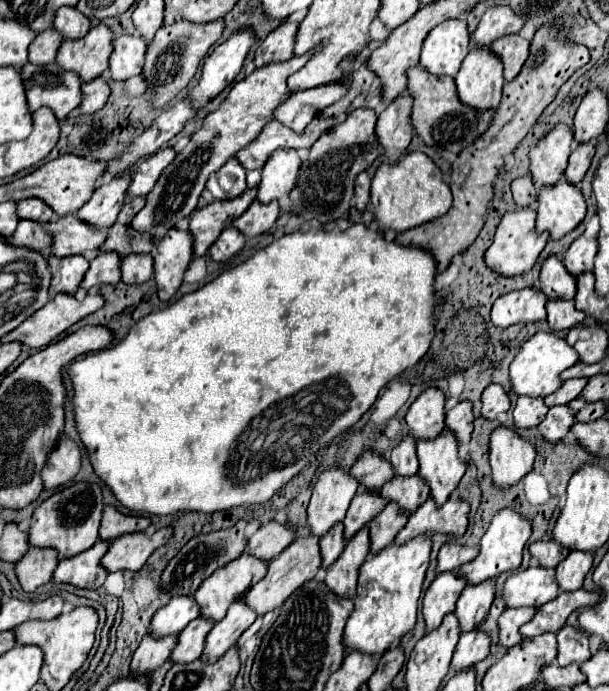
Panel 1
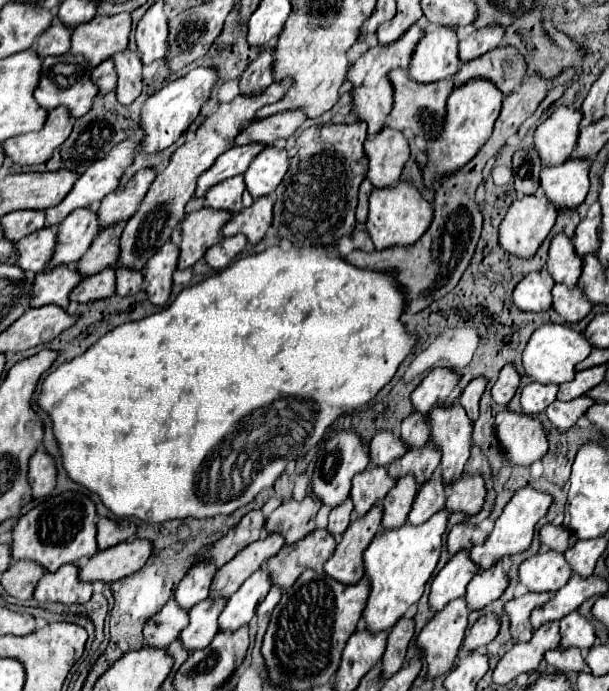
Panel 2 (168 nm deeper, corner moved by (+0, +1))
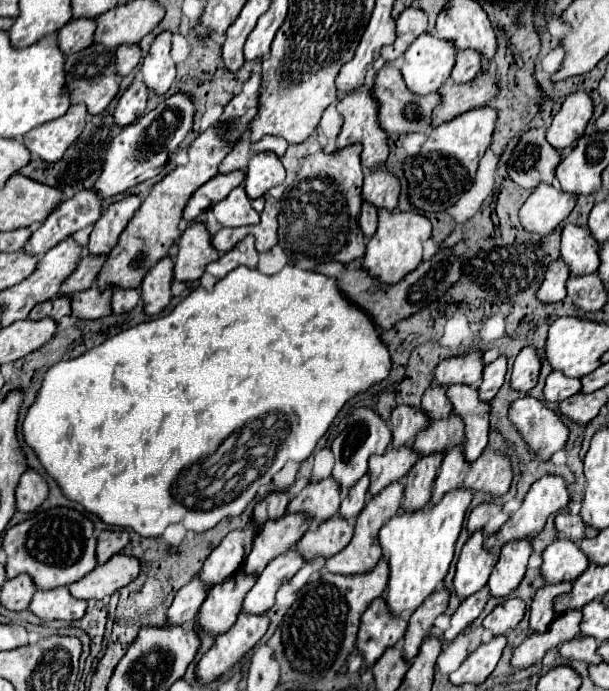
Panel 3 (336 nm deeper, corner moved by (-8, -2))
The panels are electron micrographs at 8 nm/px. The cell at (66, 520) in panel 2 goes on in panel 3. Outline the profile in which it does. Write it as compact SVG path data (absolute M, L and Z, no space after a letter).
M66 506L38 512L32 518L8 528L4 534L4 550L8 554L8 578L26 572L42 590L68 586L98 566L92 520L82 512Z

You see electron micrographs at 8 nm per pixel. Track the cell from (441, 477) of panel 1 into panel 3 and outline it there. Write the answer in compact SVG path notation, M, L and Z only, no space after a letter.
M454 384L446 390L446 396L452 404L454 414L458 414L464 422L464 456L466 462L474 462L488 444L488 412L490 406L486 402L478 400L478 392L470 386Z

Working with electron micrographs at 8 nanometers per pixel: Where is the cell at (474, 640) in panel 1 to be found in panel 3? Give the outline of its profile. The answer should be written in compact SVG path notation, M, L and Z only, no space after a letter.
M506 598L484 618L484 630L490 636L502 636L508 630L516 628L522 616L524 616L524 602L518 598Z

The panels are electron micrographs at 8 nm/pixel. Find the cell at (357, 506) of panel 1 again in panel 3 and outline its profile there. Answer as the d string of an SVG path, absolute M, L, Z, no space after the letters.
M404 446L402 450L388 448L386 454L372 456L368 462L368 476L370 476L368 494L376 496L392 482L402 480L410 472L416 460L418 460L418 454L414 454L410 446Z

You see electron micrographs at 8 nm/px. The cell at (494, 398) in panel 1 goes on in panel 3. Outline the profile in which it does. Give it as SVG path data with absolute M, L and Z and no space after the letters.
M524 348L516 356L514 366L512 366L512 378L510 378L512 390L528 394L536 386L538 374L540 374L540 360L538 360L534 348Z

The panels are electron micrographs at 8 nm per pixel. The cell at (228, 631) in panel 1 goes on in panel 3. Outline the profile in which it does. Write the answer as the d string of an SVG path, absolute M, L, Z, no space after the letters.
M288 550L286 554L274 558L264 568L264 572L256 578L256 584L252 586L252 590L246 594L242 610L256 616L270 610L278 588L284 584L284 580L288 582L302 568L302 564L304 560L294 550Z

